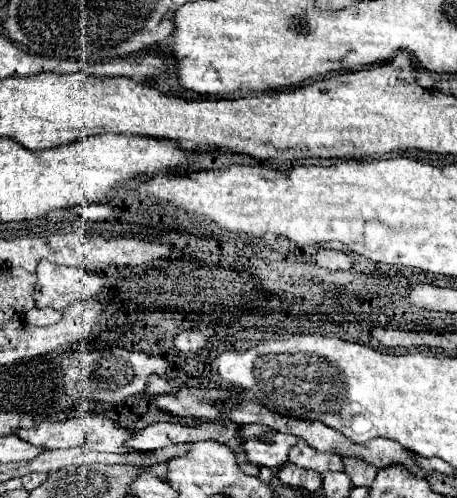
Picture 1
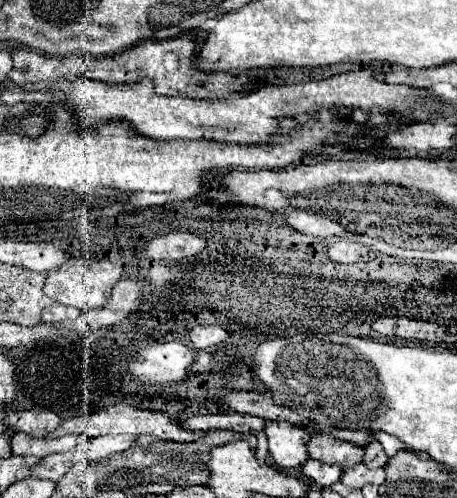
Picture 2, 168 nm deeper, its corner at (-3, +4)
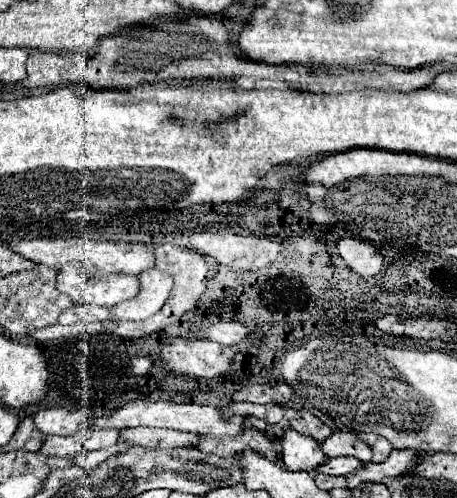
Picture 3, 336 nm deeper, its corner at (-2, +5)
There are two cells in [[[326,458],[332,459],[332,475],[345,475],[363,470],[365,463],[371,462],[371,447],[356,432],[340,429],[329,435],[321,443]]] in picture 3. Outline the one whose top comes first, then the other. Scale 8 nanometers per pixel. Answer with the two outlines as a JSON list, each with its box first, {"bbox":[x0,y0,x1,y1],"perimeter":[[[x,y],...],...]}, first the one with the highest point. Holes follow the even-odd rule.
[{"bbox":[321,429,373,463],"perimeter":[[[344,429],[329,435],[328,439],[321,443],[321,449],[326,458],[351,456],[368,463],[373,457],[371,447],[358,433]]]},{"bbox":[332,456,365,475],"perimeter":[[[343,456],[332,459],[332,475],[345,475],[363,470],[365,463],[356,459],[356,457]]]}]

